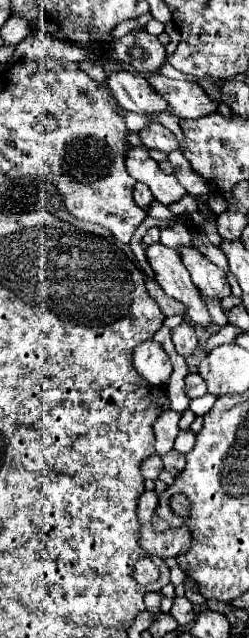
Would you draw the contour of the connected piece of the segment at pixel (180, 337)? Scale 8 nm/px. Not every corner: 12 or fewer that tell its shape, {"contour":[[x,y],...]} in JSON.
{"contour":[[182,321],[172,329],[176,353],[194,355],[198,347],[194,327]]}

